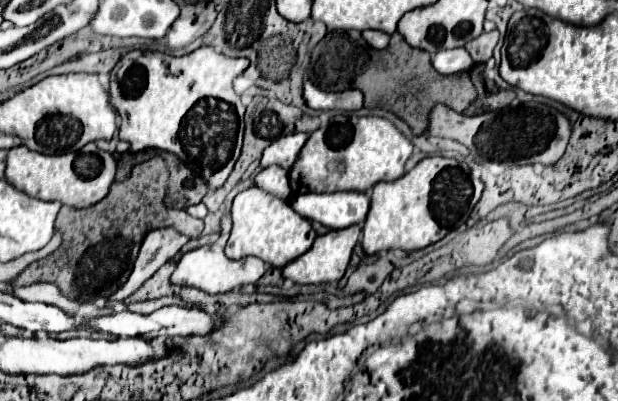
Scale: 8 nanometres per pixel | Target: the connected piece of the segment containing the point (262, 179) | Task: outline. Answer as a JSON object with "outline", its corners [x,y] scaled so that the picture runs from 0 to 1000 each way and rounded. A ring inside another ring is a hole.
{"outline":[[[435,414],[426,419],[416,439],[413,439],[413,459],[458,499],[464,499],[471,489],[471,469],[468,469],[468,429],[455,414]]]}

